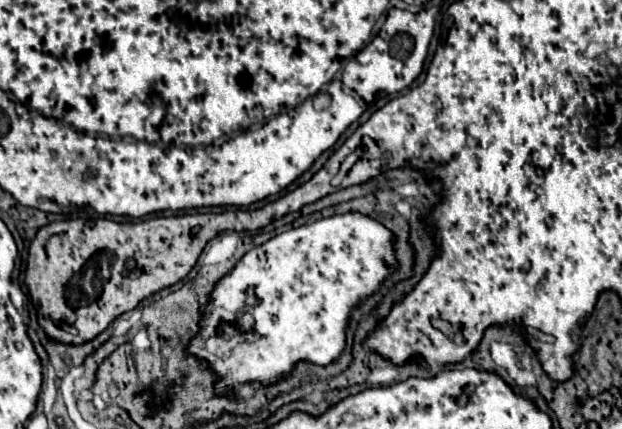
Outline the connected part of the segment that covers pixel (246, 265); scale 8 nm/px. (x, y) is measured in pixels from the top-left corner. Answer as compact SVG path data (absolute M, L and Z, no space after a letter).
M350 211L350 213L332 215L332 217L314 221L314 223L310 223L310 225L302 225L302 227L296 227L296 229L288 229L288 231L284 231L284 233L272 237L270 241L266 241L266 243L262 243L262 245L250 249L250 251L234 265L234 269L232 269L230 273L226 273L226 275L218 281L218 285L214 285L214 289L210 291L210 301L208 301L208 305L214 303L214 305L222 305L222 307L242 307L244 301L246 301L246 297L248 297L248 293L252 293L252 295L254 295L254 303L256 303L256 305L252 307L252 329L260 335L260 341L256 341L254 345L250 345L250 349L246 349L244 365L238 365L238 363L234 363L234 361L222 361L222 359L210 355L210 353L200 345L200 339L198 339L198 337L194 337L194 341L190 341L190 345L186 345L186 355L188 355L188 357L196 357L196 359L200 359L200 361L204 361L204 363L208 365L208 369L216 375L214 395L216 395L216 397L226 397L226 399L238 399L240 387L246 385L246 383L258 383L258 385L262 385L262 387L266 387L266 381L278 383L280 379L290 377L292 371L294 371L294 367L296 367L298 363L314 363L314 365L330 365L330 363L334 363L334 361L342 355L342 351L344 351L344 345L346 345L346 327L348 327L348 323L350 323L352 309L358 305L358 301L362 301L362 299L366 299L366 297L378 293L380 285L398 269L396 251L394 251L394 241L396 241L396 235L394 235L388 227L384 227L378 219L368 217L368 215L364 215L364 213L358 213L358 211Z

